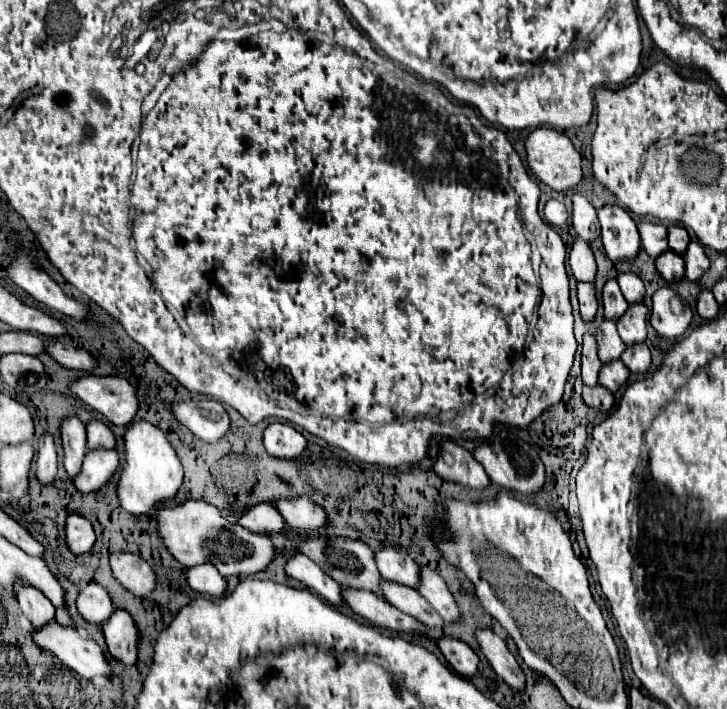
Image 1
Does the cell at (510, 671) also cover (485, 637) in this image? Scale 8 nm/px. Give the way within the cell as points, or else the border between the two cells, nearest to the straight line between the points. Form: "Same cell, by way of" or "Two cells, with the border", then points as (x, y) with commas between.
Same cell, by way of (493, 657)

